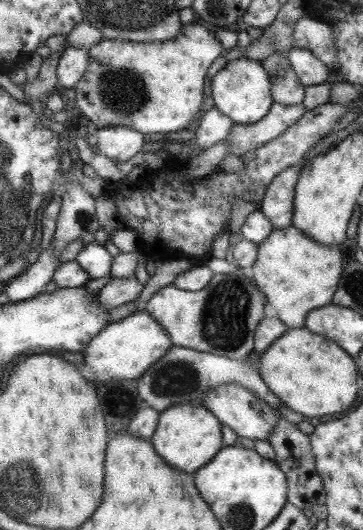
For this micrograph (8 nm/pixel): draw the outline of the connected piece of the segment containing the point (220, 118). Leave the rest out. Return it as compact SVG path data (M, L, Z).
M209 105L198 119L194 141L200 148L209 148L212 144L225 140L231 128L233 128L233 120Z

